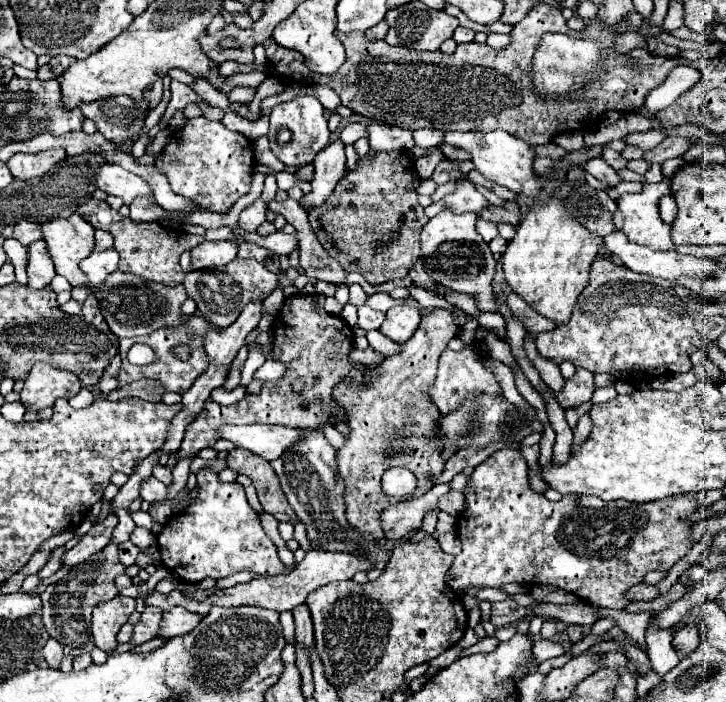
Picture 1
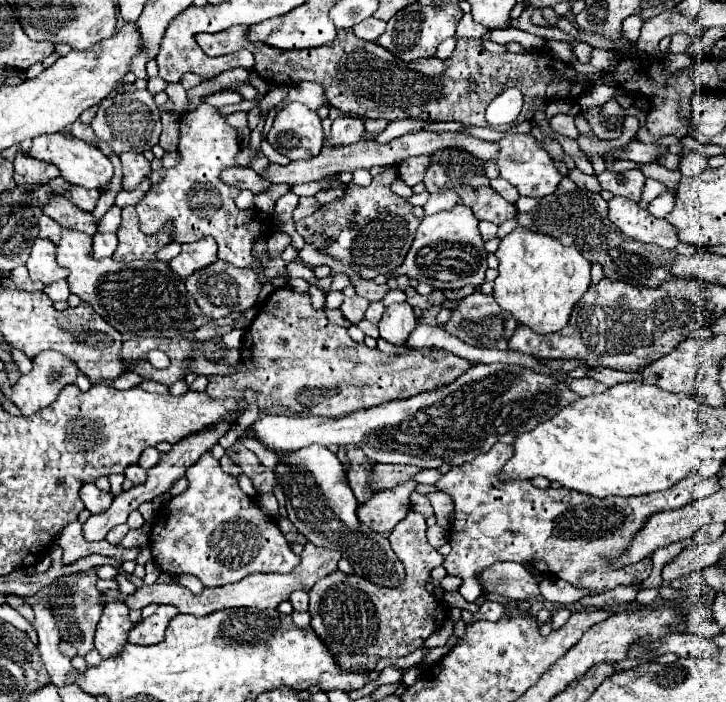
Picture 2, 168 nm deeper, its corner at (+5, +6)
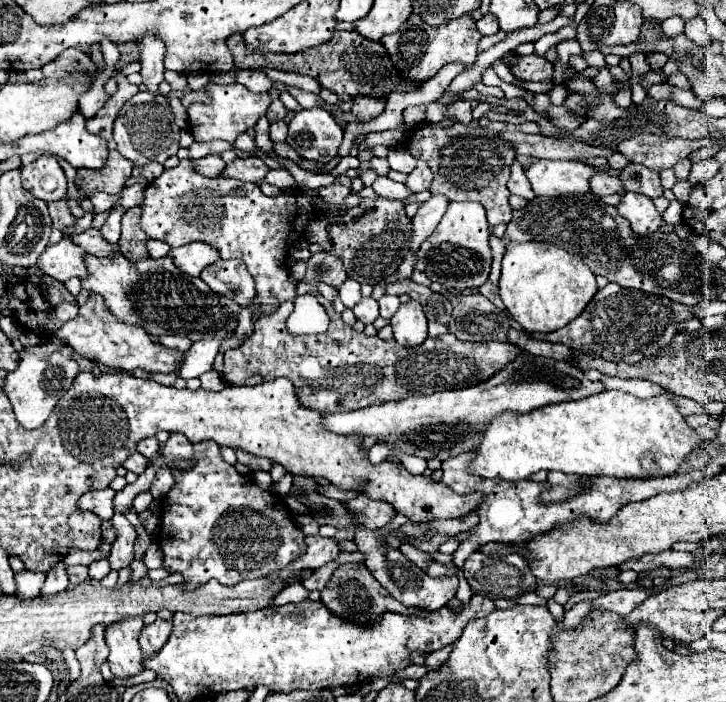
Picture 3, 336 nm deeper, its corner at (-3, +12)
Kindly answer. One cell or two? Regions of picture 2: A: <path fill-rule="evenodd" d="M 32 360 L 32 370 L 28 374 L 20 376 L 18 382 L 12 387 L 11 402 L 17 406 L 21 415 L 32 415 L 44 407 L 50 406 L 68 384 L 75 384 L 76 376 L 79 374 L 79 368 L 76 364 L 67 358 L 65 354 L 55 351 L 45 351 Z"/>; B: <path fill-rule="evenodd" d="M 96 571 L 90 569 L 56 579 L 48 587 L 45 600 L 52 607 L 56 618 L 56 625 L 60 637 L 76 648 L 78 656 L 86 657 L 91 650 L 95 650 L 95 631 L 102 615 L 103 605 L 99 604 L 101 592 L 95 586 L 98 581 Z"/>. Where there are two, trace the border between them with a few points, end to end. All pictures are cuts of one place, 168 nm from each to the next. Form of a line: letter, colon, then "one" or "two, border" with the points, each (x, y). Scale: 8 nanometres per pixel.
A: one
B: one

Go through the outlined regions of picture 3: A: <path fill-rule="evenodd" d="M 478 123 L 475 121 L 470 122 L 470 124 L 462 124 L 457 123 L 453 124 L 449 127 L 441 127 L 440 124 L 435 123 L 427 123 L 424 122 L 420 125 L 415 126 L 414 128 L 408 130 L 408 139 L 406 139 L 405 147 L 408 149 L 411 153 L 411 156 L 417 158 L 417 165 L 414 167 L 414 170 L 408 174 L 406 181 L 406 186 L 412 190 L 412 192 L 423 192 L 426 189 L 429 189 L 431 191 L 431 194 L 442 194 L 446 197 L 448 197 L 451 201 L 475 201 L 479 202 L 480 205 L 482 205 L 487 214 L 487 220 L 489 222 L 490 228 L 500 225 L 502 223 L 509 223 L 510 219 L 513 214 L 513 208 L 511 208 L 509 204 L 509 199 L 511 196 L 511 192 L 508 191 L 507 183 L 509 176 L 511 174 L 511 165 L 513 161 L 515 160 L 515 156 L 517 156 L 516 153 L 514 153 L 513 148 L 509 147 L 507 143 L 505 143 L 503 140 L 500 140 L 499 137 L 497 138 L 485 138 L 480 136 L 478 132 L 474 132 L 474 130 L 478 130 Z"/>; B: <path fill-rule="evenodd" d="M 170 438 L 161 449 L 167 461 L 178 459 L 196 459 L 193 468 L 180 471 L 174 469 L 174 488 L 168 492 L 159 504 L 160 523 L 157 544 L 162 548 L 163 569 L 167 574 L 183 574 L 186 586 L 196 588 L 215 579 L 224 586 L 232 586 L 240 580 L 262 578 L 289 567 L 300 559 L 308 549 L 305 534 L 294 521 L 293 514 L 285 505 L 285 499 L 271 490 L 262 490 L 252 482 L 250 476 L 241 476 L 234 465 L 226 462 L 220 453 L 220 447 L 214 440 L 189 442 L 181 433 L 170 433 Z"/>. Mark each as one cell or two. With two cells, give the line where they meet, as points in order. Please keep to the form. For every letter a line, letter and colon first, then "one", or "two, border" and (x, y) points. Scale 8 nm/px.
A: two, border (417, 159), (423, 159), (431, 169), (432, 178), (429, 188)
B: one

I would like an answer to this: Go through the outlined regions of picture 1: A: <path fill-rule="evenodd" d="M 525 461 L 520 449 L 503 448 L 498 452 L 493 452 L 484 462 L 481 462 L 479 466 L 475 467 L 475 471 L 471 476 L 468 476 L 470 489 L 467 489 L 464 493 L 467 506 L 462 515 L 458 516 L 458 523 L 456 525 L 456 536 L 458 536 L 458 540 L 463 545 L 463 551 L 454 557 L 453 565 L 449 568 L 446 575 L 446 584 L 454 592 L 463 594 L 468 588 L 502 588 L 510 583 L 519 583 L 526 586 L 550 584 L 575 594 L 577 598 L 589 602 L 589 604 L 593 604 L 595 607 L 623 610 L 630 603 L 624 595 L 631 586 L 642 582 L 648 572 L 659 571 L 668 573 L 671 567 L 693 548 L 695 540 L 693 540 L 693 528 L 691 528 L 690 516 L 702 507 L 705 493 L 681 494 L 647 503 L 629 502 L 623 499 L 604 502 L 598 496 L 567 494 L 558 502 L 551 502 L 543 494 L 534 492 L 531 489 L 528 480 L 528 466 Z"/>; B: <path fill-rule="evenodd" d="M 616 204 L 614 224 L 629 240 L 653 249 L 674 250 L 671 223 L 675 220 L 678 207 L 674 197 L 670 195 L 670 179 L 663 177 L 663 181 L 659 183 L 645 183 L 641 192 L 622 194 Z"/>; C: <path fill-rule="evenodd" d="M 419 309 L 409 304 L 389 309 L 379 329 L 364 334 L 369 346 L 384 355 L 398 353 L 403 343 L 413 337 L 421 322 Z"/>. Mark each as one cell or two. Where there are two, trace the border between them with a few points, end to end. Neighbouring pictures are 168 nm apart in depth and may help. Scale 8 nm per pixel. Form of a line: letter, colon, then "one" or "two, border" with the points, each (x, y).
A: one
B: two, border (669, 195), (663, 195), (658, 200), (658, 212), (660, 217), (670, 225)
C: two, border (378, 331), (390, 338), (401, 345)

